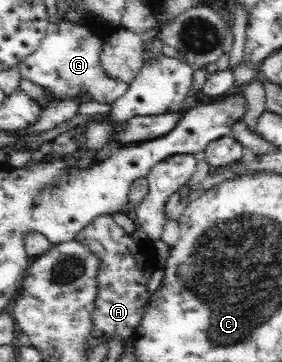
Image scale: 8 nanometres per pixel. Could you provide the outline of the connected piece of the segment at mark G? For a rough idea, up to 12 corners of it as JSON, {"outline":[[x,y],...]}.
{"outline":[[51,25],[17,63],[53,99],[111,104],[128,83],[102,67],[86,25]]}

